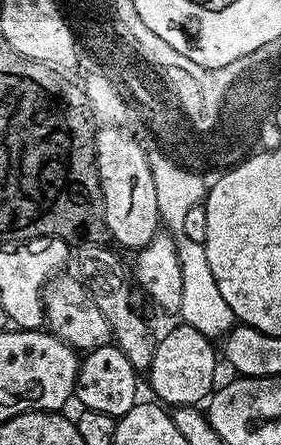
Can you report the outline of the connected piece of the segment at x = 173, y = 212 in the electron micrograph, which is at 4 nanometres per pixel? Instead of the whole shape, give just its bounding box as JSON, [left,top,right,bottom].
[145,146,238,341]

